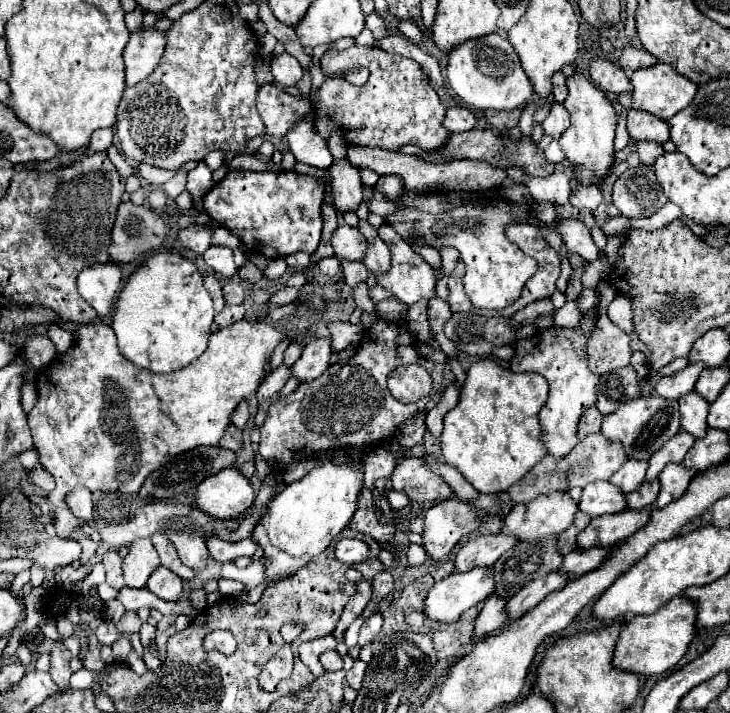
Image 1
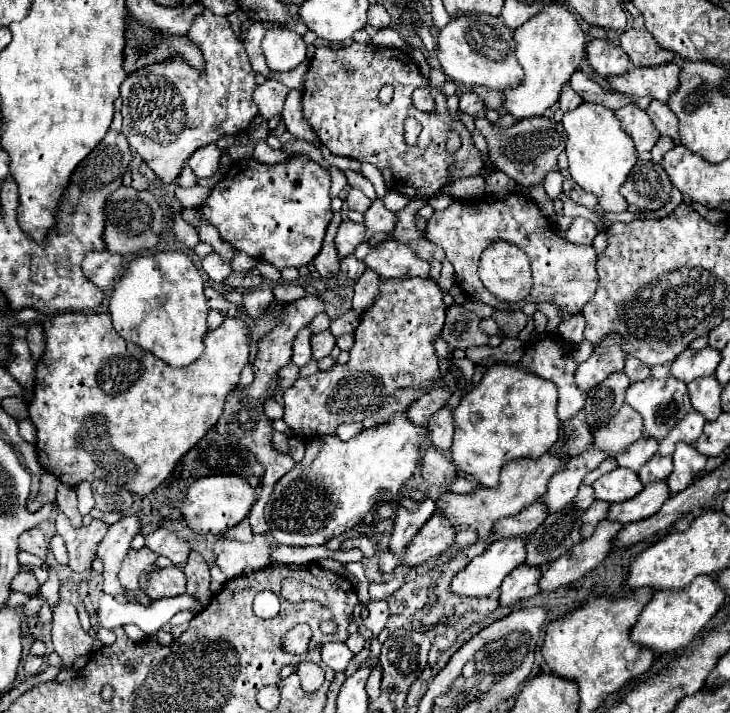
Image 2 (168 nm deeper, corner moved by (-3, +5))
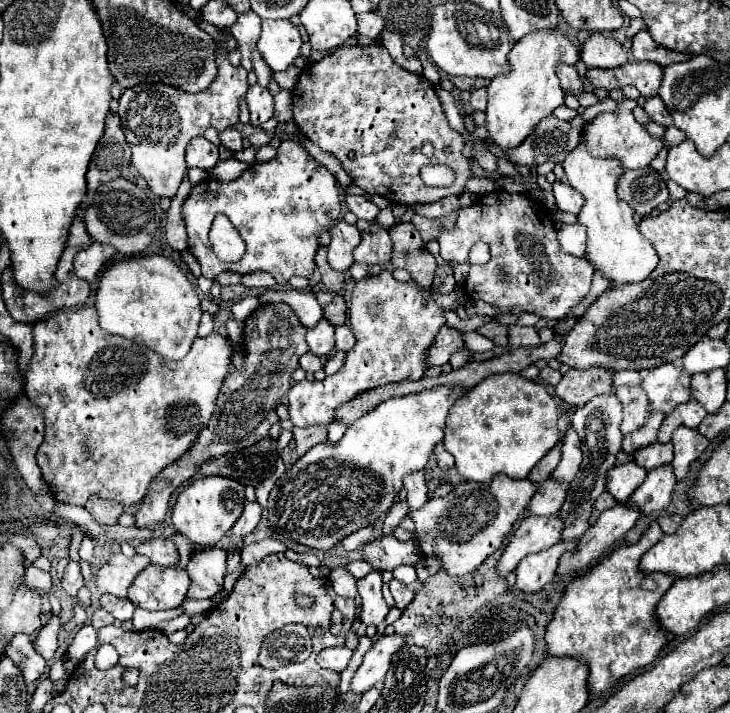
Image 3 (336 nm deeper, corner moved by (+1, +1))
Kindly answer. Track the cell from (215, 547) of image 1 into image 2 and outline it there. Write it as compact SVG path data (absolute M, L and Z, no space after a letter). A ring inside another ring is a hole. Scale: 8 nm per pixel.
M245 518L245 522L233 526L233 530L227 530L225 538L227 538L227 540L237 540L237 542L251 542L251 540L253 540L253 532L251 532L249 520Z

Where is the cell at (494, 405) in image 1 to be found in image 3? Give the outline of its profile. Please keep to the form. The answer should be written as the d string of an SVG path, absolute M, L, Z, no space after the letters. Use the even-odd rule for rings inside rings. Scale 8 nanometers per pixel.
M497 374L485 378L473 390L467 392L449 412L443 446L455 456L457 472L471 482L491 482L495 474L507 474L509 478L527 478L531 468L559 442L559 400L547 392L539 382L527 382L519 374Z

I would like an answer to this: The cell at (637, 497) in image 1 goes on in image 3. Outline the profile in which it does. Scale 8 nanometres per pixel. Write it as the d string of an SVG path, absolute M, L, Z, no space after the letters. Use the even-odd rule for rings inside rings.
M653 442L653 444L637 450L633 456L639 466L643 466L645 470L651 470L651 468L669 464L673 460L673 444L671 442L667 442L667 444Z

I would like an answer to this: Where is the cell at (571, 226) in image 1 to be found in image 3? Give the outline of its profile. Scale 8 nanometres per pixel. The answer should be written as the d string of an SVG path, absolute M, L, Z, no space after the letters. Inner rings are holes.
M579 222L577 224L561 224L557 226L557 238L559 238L559 244L561 248L571 254L571 256L577 256L577 258L583 258L585 254L585 242L587 242L587 234L585 234L585 226L581 226Z

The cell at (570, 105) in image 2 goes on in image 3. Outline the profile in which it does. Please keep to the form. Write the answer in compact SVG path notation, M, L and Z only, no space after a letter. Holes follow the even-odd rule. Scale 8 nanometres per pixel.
M559 64L557 66L557 76L559 76L561 86L563 86L565 92L573 92L573 94L581 94L583 92L583 82L581 82L575 66Z

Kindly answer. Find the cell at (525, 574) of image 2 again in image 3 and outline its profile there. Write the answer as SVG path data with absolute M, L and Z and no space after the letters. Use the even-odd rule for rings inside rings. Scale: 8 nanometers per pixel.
M557 542L547 550L541 550L537 554L525 556L517 566L517 588L523 592L537 592L541 590L553 576L559 564L559 558L563 552L575 552L577 542Z

